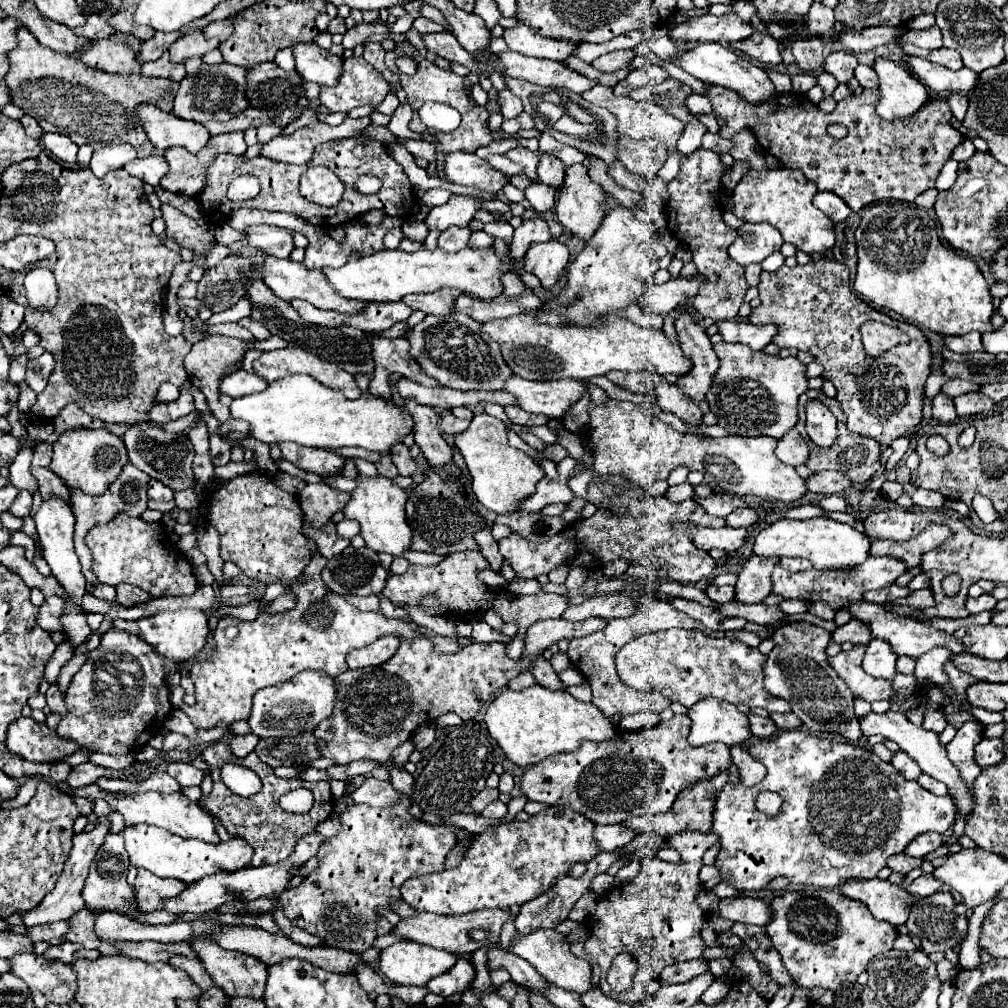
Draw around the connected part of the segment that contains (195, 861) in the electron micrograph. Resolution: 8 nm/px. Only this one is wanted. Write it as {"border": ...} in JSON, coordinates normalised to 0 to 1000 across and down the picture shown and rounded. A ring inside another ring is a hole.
{"border":[[[135,817],[135,819],[125,819],[121,823],[123,831],[123,841],[129,849],[129,857],[135,861],[145,861],[153,865],[155,869],[161,871],[177,871],[185,877],[192,877],[204,867],[214,867],[214,863],[224,863],[224,865],[234,865],[238,861],[244,861],[248,857],[248,851],[252,843],[244,833],[240,831],[230,831],[228,835],[218,835],[214,837],[204,837],[200,833],[183,833],[179,829],[173,829],[161,821],[153,821],[147,817]]]}

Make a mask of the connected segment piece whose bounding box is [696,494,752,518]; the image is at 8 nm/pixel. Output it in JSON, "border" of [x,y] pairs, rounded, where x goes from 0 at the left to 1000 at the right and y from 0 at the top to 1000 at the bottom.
{"border":[[[708,490],[708,492],[702,492],[702,494],[692,494],[690,498],[696,504],[700,504],[700,508],[704,512],[716,512],[716,514],[720,514],[730,504],[746,504],[746,500],[742,500],[738,494],[724,492],[724,490]]]}

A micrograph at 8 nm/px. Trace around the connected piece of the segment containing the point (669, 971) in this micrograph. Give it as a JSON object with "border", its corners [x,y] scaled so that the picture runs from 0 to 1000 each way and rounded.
{"border":[[[698,951],[673,954],[657,962],[655,976],[659,976],[659,978],[663,978],[663,976],[677,976],[677,974],[700,964],[700,962],[702,962],[702,956]]]}

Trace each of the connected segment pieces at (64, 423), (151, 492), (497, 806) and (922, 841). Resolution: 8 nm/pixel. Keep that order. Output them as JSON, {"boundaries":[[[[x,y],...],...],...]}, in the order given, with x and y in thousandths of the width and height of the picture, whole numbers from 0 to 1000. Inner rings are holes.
{"boundaries":[[[[73,401],[65,403],[58,415],[54,415],[56,421],[56,431],[62,431],[69,425],[77,425],[77,423],[85,423],[85,425],[101,425],[103,419],[97,415],[91,415],[89,411],[83,411],[79,405],[75,405]]],[[[149,476],[149,484],[147,484],[147,504],[165,510],[173,502],[175,502],[173,500],[173,488],[169,484],[165,484],[161,478]]],[[[496,794],[488,796],[488,798],[478,806],[480,812],[488,812],[488,813],[498,813],[502,808],[504,808],[504,802],[502,802],[502,798],[496,796]]],[[[917,825],[913,829],[909,829],[901,841],[899,841],[899,847],[901,849],[907,849],[907,851],[915,851],[919,849],[921,845],[927,845],[929,841],[935,839],[935,829],[931,825]]]]}

